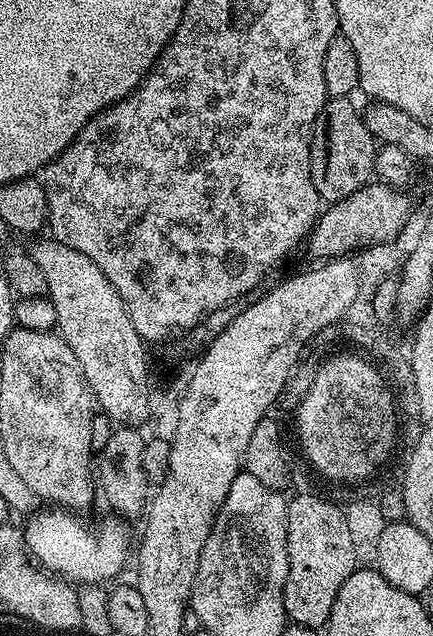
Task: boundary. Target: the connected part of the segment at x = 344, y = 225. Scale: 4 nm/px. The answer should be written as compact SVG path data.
M369 181L362 189L358 189L358 193L350 193L350 197L342 201L327 204L321 210L320 218L306 240L309 253L316 261L321 261L329 254L348 255L357 249L390 242L407 225L408 218L412 215L412 199L408 194L407 190L397 189L379 181Z

